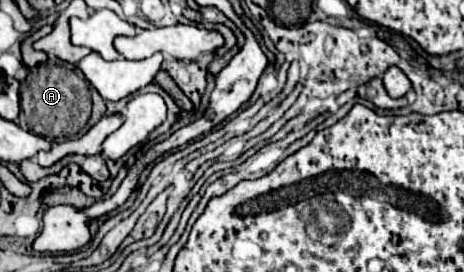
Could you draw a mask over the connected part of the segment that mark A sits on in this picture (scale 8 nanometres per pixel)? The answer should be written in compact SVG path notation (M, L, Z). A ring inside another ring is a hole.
M50 62L38 68L32 68L32 72L28 74L20 90L20 106L26 114L26 119L21 112L18 117L19 125L25 130L30 128L34 134L44 136L48 140L76 138L80 130L86 126L86 122L88 126L94 126L106 114L106 102L96 92L96 88L92 88L92 100L90 100L90 84L88 84L88 100L86 100L86 78L80 68L58 66ZM90 110L92 110L92 116L90 116Z

